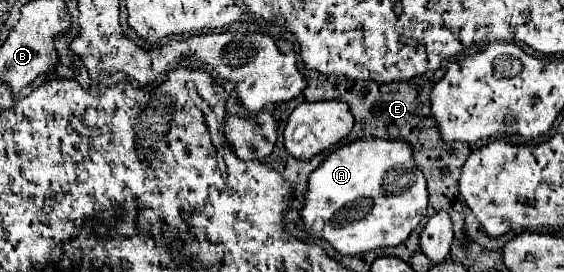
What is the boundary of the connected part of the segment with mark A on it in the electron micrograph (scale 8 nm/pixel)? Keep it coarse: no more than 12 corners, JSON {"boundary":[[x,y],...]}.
{"boundary":[[361,138],[309,176],[305,230],[339,254],[403,244],[427,180]]}

